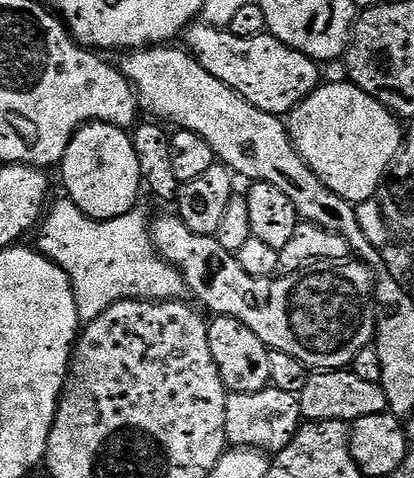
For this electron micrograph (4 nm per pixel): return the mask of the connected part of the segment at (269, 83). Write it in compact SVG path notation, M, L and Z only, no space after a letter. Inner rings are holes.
M197 22L184 33L183 40L186 40L184 43L188 51L200 62L203 70L215 74L219 82L231 86L231 90L251 102L251 106L259 106L259 110L267 110L267 114L272 116L288 117L323 80L318 61L268 34L239 38L227 30Z

